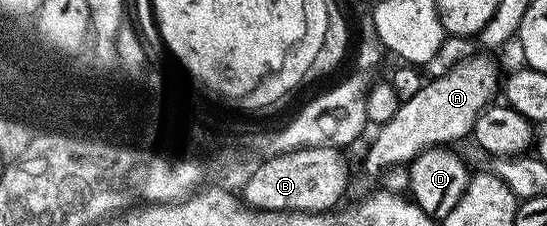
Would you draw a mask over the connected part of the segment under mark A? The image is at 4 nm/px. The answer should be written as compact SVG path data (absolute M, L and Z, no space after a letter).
M480 56L449 68L436 79L428 78L414 97L400 102L397 113L376 130L379 132L363 159L363 167L369 174L375 175L402 163L403 166L410 164L422 151L451 145L449 143L455 143L466 135L468 138L474 132L477 117L486 107L492 106L494 99L491 98L501 91L501 75L499 79L499 71L491 60L494 58Z

